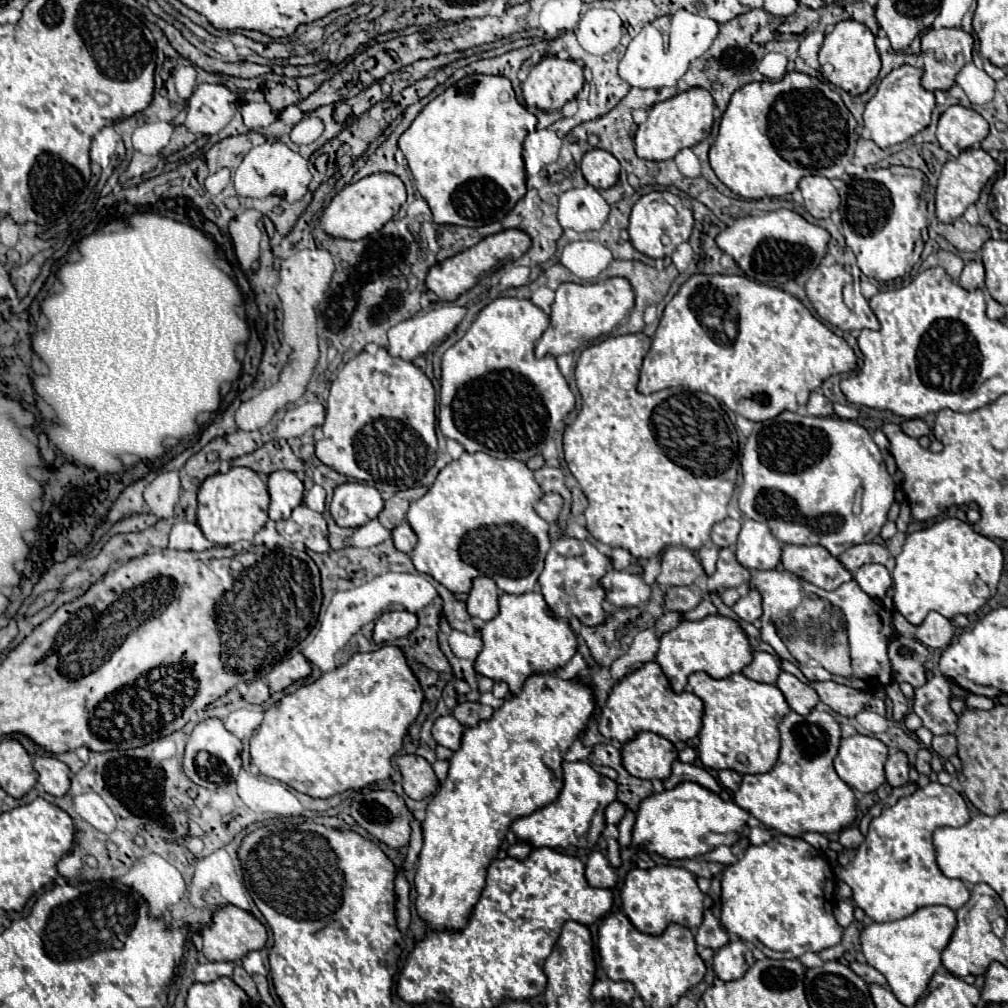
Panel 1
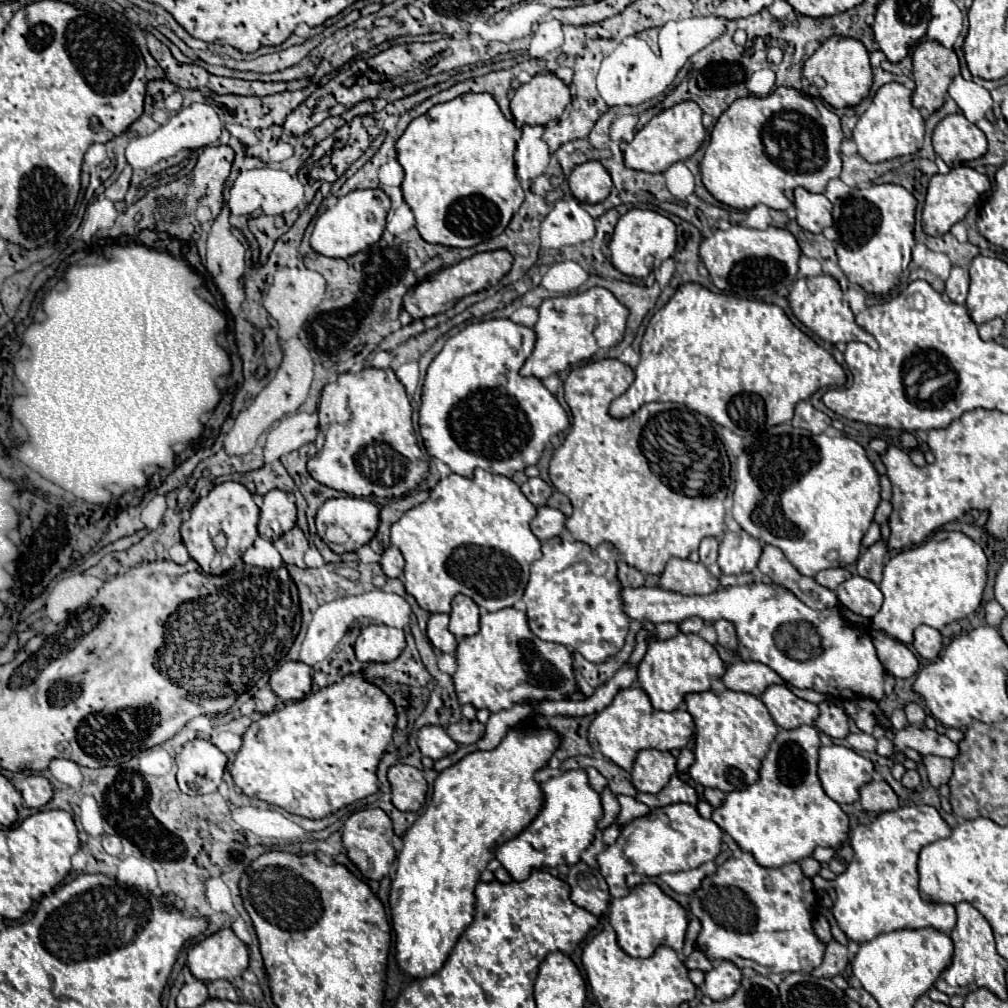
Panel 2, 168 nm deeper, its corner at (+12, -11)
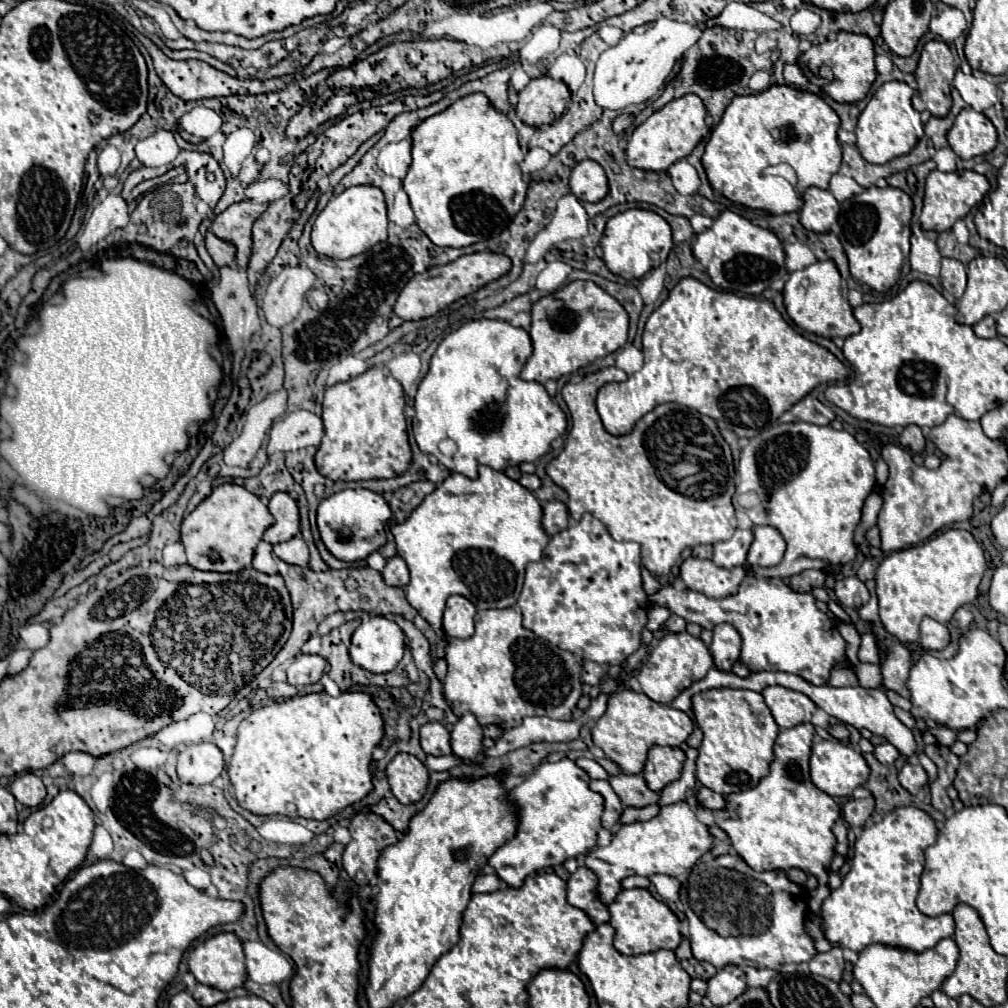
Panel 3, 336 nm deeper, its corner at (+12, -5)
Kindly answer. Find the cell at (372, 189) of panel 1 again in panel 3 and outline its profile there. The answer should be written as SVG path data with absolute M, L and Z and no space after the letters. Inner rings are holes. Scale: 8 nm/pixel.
M353 186L339 196L333 196L325 210L317 216L311 232L311 244L323 256L337 260L351 258L363 254L377 242L383 242L387 238L387 224L389 220L383 192L375 186Z

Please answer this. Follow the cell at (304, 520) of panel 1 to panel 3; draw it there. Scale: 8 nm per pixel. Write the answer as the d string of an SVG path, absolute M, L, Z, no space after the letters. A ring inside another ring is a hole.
M295 536L287 542L275 544L273 552L279 560L283 560L287 564L295 564L301 568L307 568L307 564L309 564L309 550L307 550L307 544L303 542L301 536Z

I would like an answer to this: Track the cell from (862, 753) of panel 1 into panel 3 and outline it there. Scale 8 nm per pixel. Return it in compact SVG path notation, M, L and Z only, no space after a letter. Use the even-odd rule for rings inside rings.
M823 740L811 748L811 780L829 796L851 796L853 790L865 784L869 778L869 766L857 750L841 744L839 740Z

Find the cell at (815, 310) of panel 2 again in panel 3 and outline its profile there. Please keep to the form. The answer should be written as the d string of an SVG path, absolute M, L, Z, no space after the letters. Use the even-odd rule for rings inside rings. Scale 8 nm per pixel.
M833 260L815 262L803 270L791 272L783 288L783 302L789 318L795 322L795 326L799 326L805 332L825 336L825 338L835 338L835 336L847 338L861 330L859 322L853 316L853 308L843 296L841 276Z

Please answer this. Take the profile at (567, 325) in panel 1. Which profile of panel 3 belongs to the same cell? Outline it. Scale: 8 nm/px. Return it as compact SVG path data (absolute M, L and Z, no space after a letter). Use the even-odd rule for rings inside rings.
M573 280L561 290L543 296L531 308L531 342L533 354L527 360L521 380L545 384L547 380L559 380L571 374L595 358L603 358L627 342L629 316L623 306L589 280Z

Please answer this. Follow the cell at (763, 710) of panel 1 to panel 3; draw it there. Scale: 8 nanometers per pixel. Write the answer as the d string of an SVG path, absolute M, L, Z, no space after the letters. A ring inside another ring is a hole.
M713 688L693 696L693 712L697 726L705 738L697 758L697 780L723 796L755 788L763 776L769 774L773 744L779 732L771 710L763 704L763 696L753 690Z

